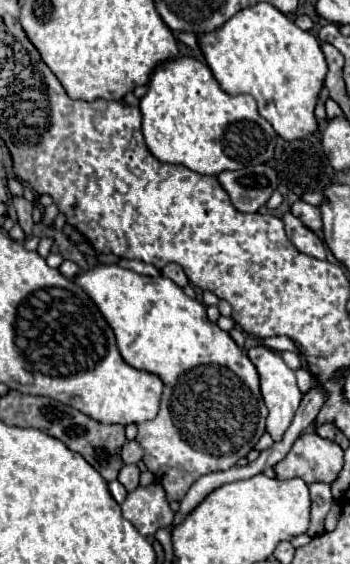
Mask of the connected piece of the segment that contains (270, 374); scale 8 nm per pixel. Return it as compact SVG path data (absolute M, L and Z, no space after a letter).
M252 347L248 349L248 357L250 361L254 363L254 367L258 369L258 375L260 375L260 389L262 389L262 397L264 397L264 403L268 407L268 419L266 419L266 431L272 435L274 441L280 441L284 431L288 429L288 425L292 423L294 419L294 413L302 401L302 393L296 385L296 375L294 371L284 363L282 355L268 349L268 347Z

